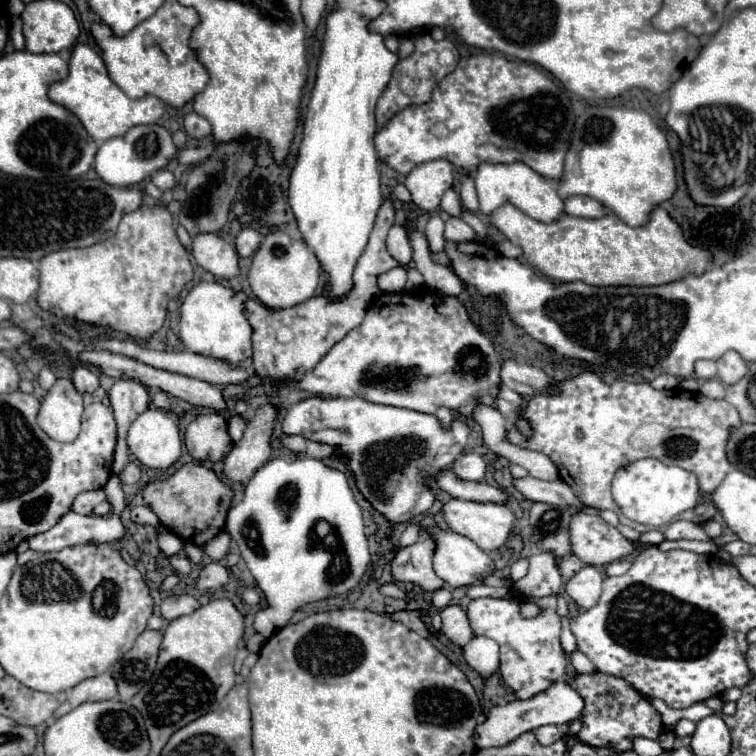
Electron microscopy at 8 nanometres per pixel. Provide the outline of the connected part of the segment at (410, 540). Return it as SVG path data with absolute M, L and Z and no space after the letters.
M410 524L410 526L406 526L406 530L404 530L402 538L400 538L400 546L410 546L410 544L414 544L414 542L420 538L422 530L424 530L424 528L422 528L420 524Z

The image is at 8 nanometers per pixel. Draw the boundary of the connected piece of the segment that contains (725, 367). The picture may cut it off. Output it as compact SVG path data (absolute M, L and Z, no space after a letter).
M726 352L718 360L718 378L728 386L736 384L736 380L742 380L748 372L748 364L736 354L736 352Z

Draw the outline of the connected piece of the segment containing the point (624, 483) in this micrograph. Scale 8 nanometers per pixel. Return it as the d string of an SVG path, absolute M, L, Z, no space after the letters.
M656 458L634 460L632 464L620 468L612 480L612 496L626 518L656 528L668 524L674 516L694 508L700 502L696 476L678 466L662 464Z

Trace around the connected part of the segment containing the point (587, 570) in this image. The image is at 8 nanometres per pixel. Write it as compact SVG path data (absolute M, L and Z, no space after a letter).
M584 566L578 574L574 574L568 580L568 594L580 608L588 610L598 602L602 594L602 582L604 582L604 576L598 568Z

